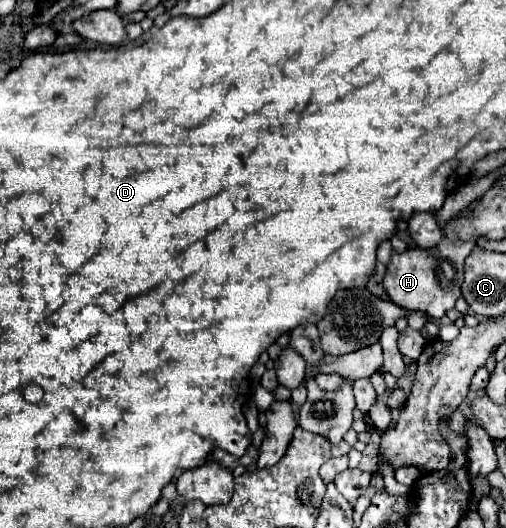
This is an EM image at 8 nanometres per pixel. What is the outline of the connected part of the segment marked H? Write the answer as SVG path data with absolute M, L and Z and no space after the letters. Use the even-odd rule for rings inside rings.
M442 242L432 250L410 248L402 254L392 252L392 260L384 276L384 288L390 300L402 308L428 314L430 318L442 318L460 298L460 286L464 282L464 260L472 248L472 242Z

